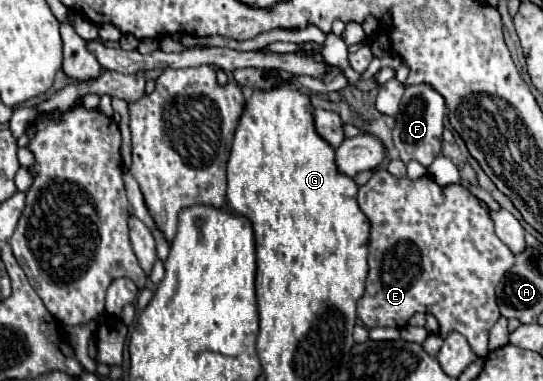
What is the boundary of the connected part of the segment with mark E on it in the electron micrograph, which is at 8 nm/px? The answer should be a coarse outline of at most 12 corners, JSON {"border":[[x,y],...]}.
{"border":[[376,169],[360,321],[480,357],[514,265],[460,185]]}

